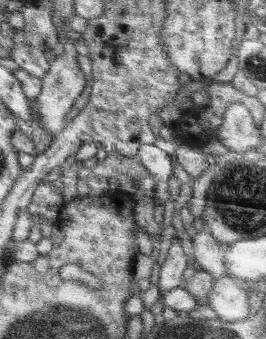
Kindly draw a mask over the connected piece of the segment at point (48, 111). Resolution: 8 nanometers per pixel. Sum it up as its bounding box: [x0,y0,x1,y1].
[34,40,87,137]

